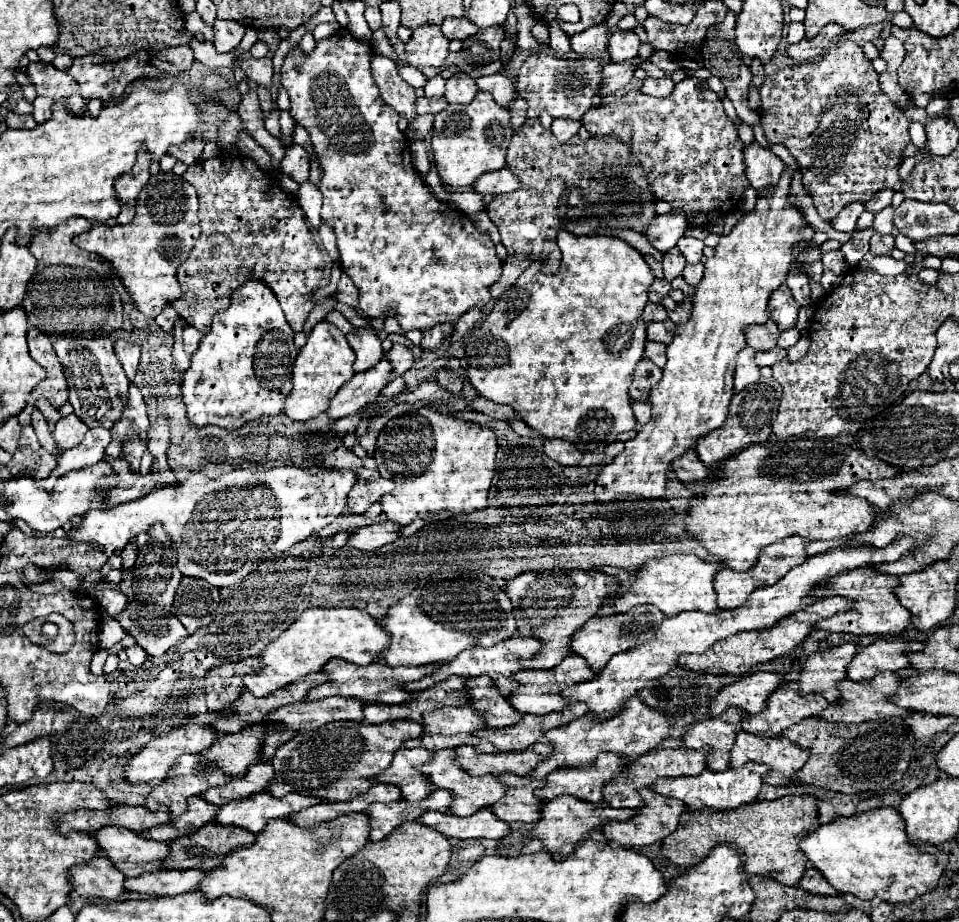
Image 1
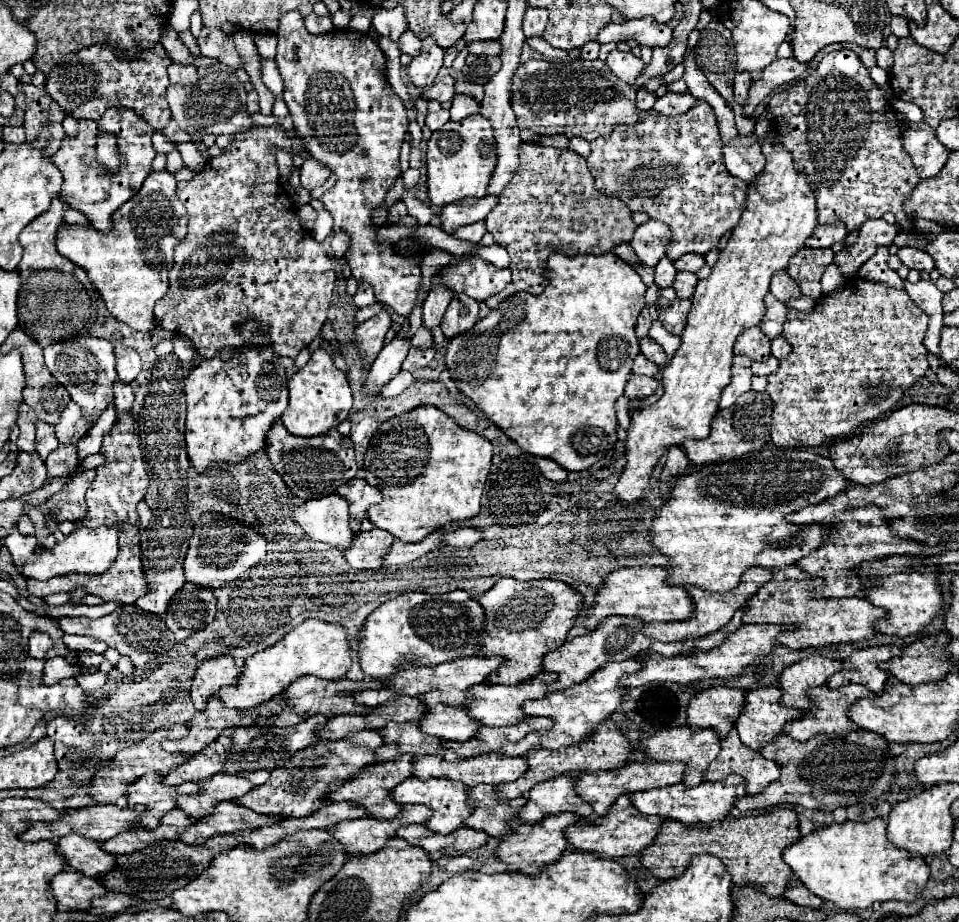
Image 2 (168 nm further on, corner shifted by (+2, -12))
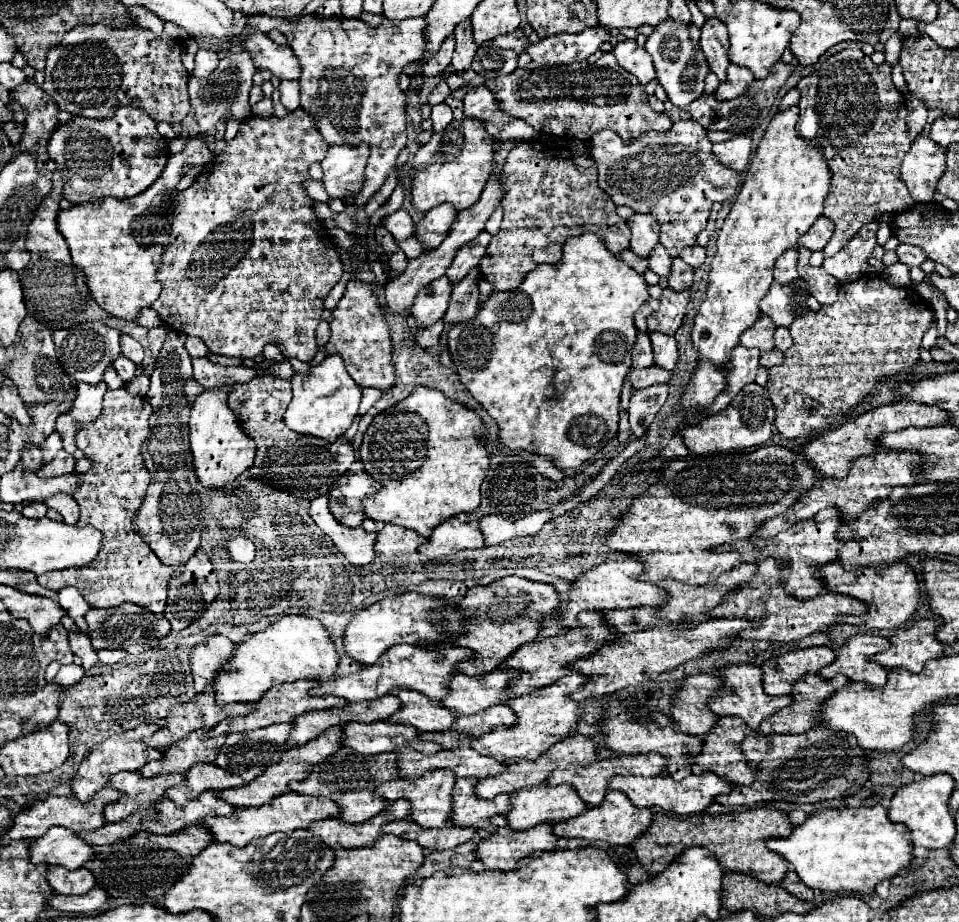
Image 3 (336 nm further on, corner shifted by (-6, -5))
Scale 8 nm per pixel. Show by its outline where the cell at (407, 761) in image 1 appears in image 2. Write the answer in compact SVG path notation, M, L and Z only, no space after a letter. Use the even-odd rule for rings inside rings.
M405 755L399 759L393 759L393 761L373 763L373 767L365 767L365 771L359 771L357 775L353 775L353 779L345 779L345 783L341 787L337 787L333 791L333 795L329 795L329 801L335 801L335 803L337 801L351 801L351 803L365 807L369 817L373 817L373 819L393 819L401 811L401 805L397 805L389 797L389 791L393 787L397 787L399 783L403 783L411 775L411 771L413 771L411 759Z

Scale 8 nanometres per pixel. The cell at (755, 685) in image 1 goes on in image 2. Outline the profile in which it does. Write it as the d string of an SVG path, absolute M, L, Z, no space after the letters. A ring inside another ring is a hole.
M721 685L697 693L689 701L687 727L691 727L693 731L715 729L719 739L723 739L743 711L743 693L743 689L731 689Z

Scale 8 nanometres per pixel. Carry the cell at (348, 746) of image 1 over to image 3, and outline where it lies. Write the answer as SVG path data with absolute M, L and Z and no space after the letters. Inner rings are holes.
M331 728L331 730L323 732L321 736L313 738L311 742L307 742L307 744L295 746L295 748L287 750L279 764L269 766L269 768L267 768L259 778L255 778L253 782L245 784L245 786L241 786L241 788L227 788L225 792L219 792L219 796L221 796L225 802L229 802L229 804L233 804L233 806L239 806L239 808L241 808L241 806L263 806L263 804L269 804L273 798L291 792L289 782L293 782L293 780L297 780L297 782L299 782L299 780L305 780L315 764L325 762L325 760L329 758L329 754L335 754L341 746L343 746L343 744L341 744L341 728Z

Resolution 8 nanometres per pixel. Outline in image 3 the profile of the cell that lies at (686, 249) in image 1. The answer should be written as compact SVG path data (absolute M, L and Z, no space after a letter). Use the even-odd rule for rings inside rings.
M693 246L693 248L685 248L685 252L681 252L681 256L679 258L683 258L689 266L693 266L693 268L699 268L703 262L705 262L705 248L701 248L701 246Z

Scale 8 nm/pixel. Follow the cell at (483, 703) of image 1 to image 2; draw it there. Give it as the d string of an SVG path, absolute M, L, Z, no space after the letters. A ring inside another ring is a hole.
M429 691L421 695L421 701L427 705L425 719L421 719L421 729L437 739L451 739L451 741L467 741L479 729L463 707L449 707L439 701L437 691Z

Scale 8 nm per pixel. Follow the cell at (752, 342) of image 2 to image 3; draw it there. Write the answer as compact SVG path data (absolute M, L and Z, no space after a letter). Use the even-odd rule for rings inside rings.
M759 316L759 320L749 330L743 332L741 344L745 348L759 348L761 352L769 352L775 348L773 334L775 334L773 320L769 316Z

